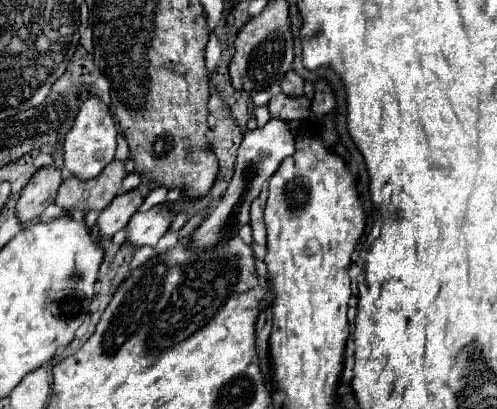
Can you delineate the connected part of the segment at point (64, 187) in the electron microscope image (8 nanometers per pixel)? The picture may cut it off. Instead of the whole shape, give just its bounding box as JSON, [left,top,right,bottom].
[56,161,126,213]

